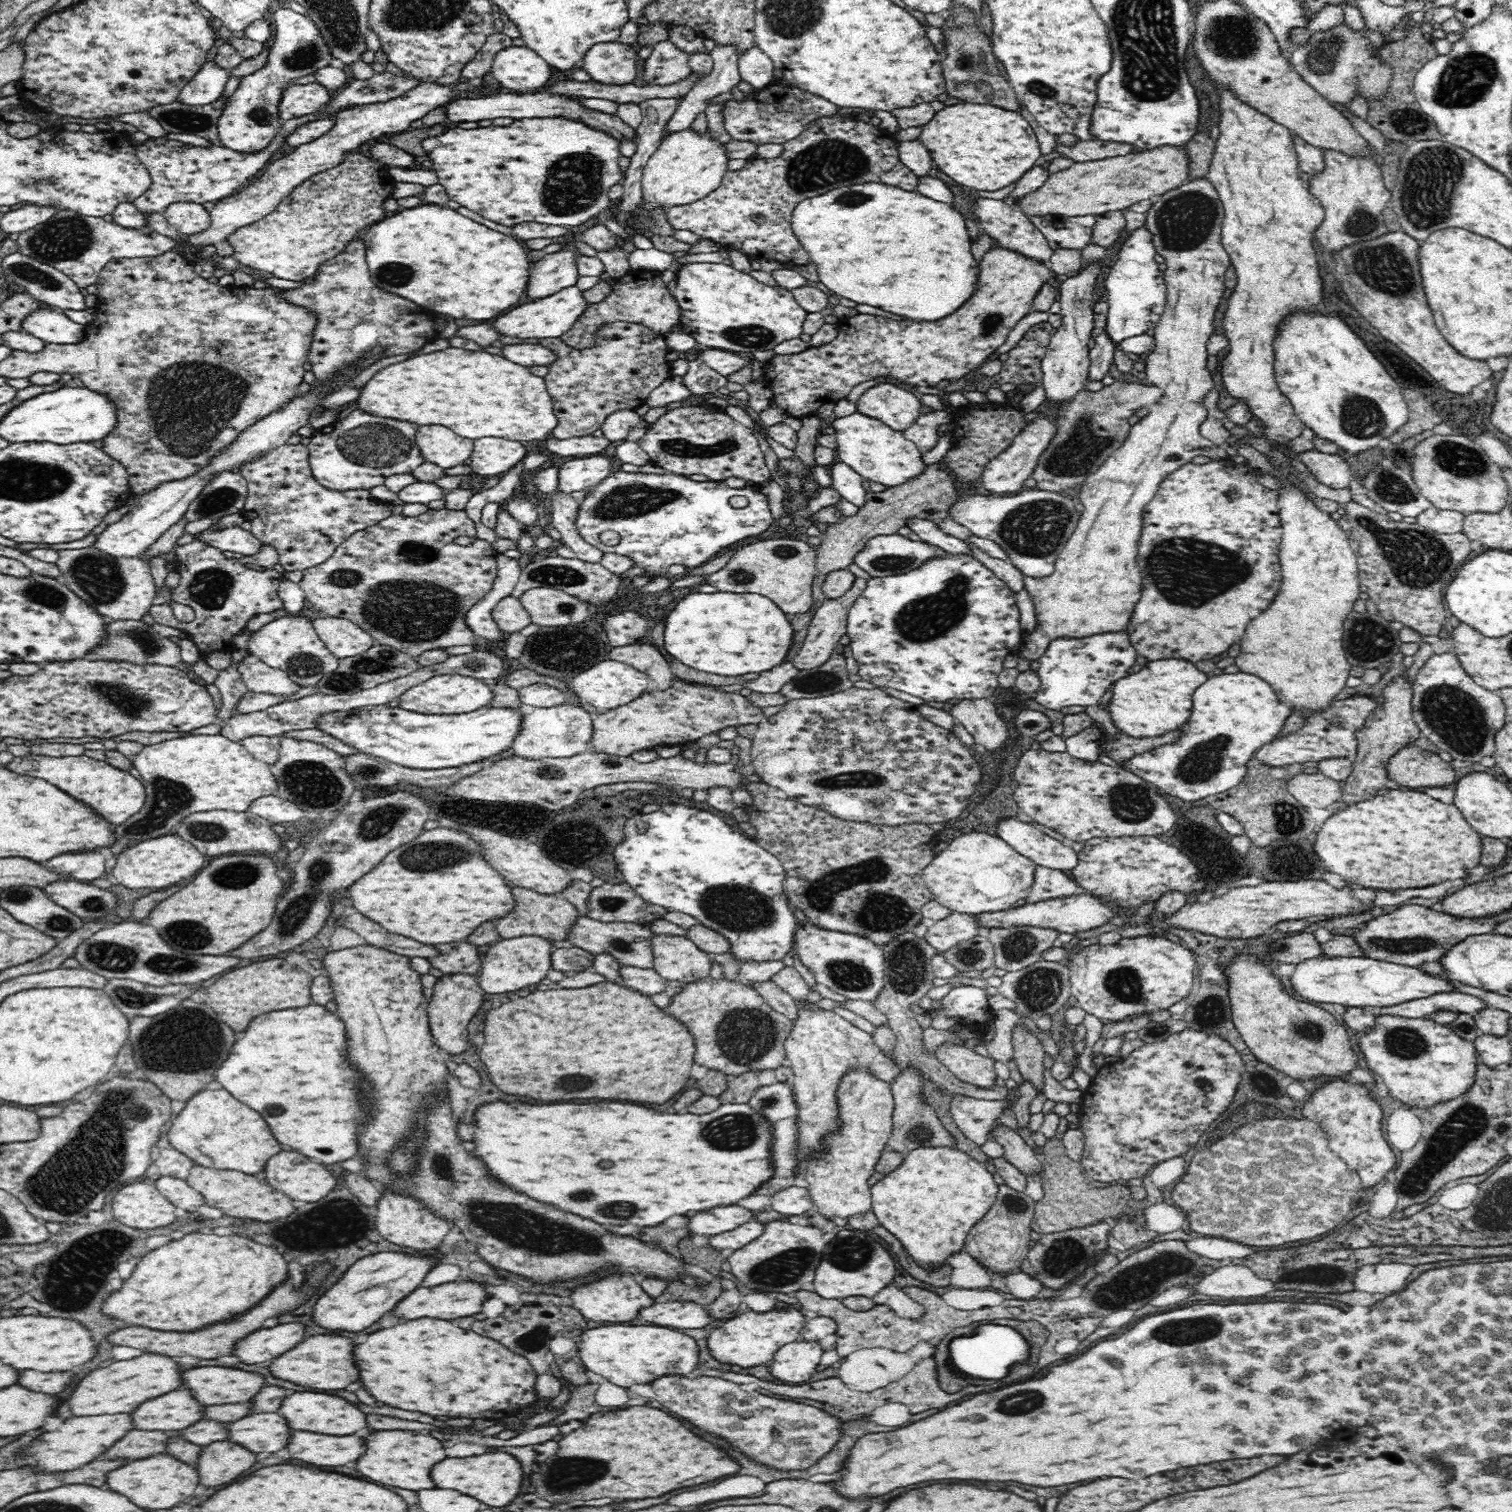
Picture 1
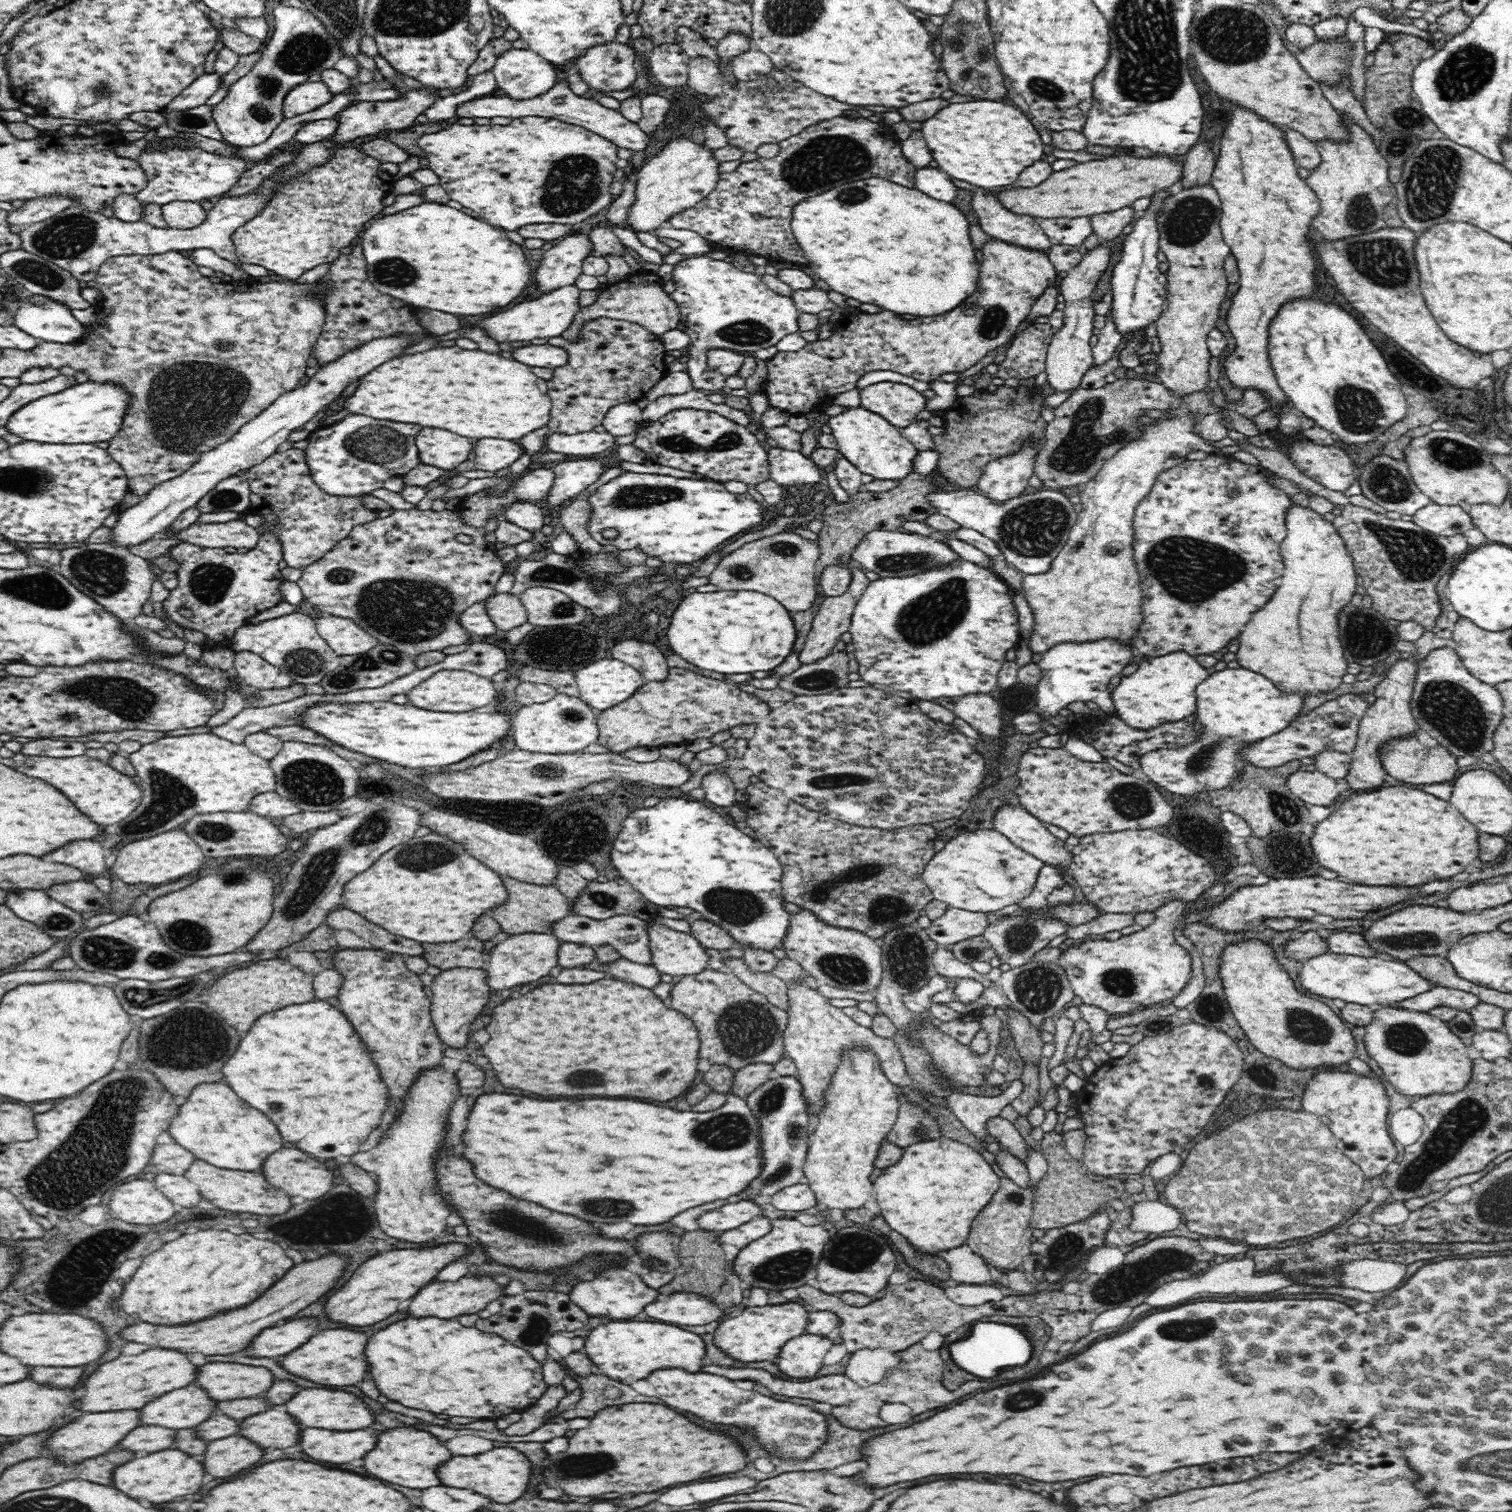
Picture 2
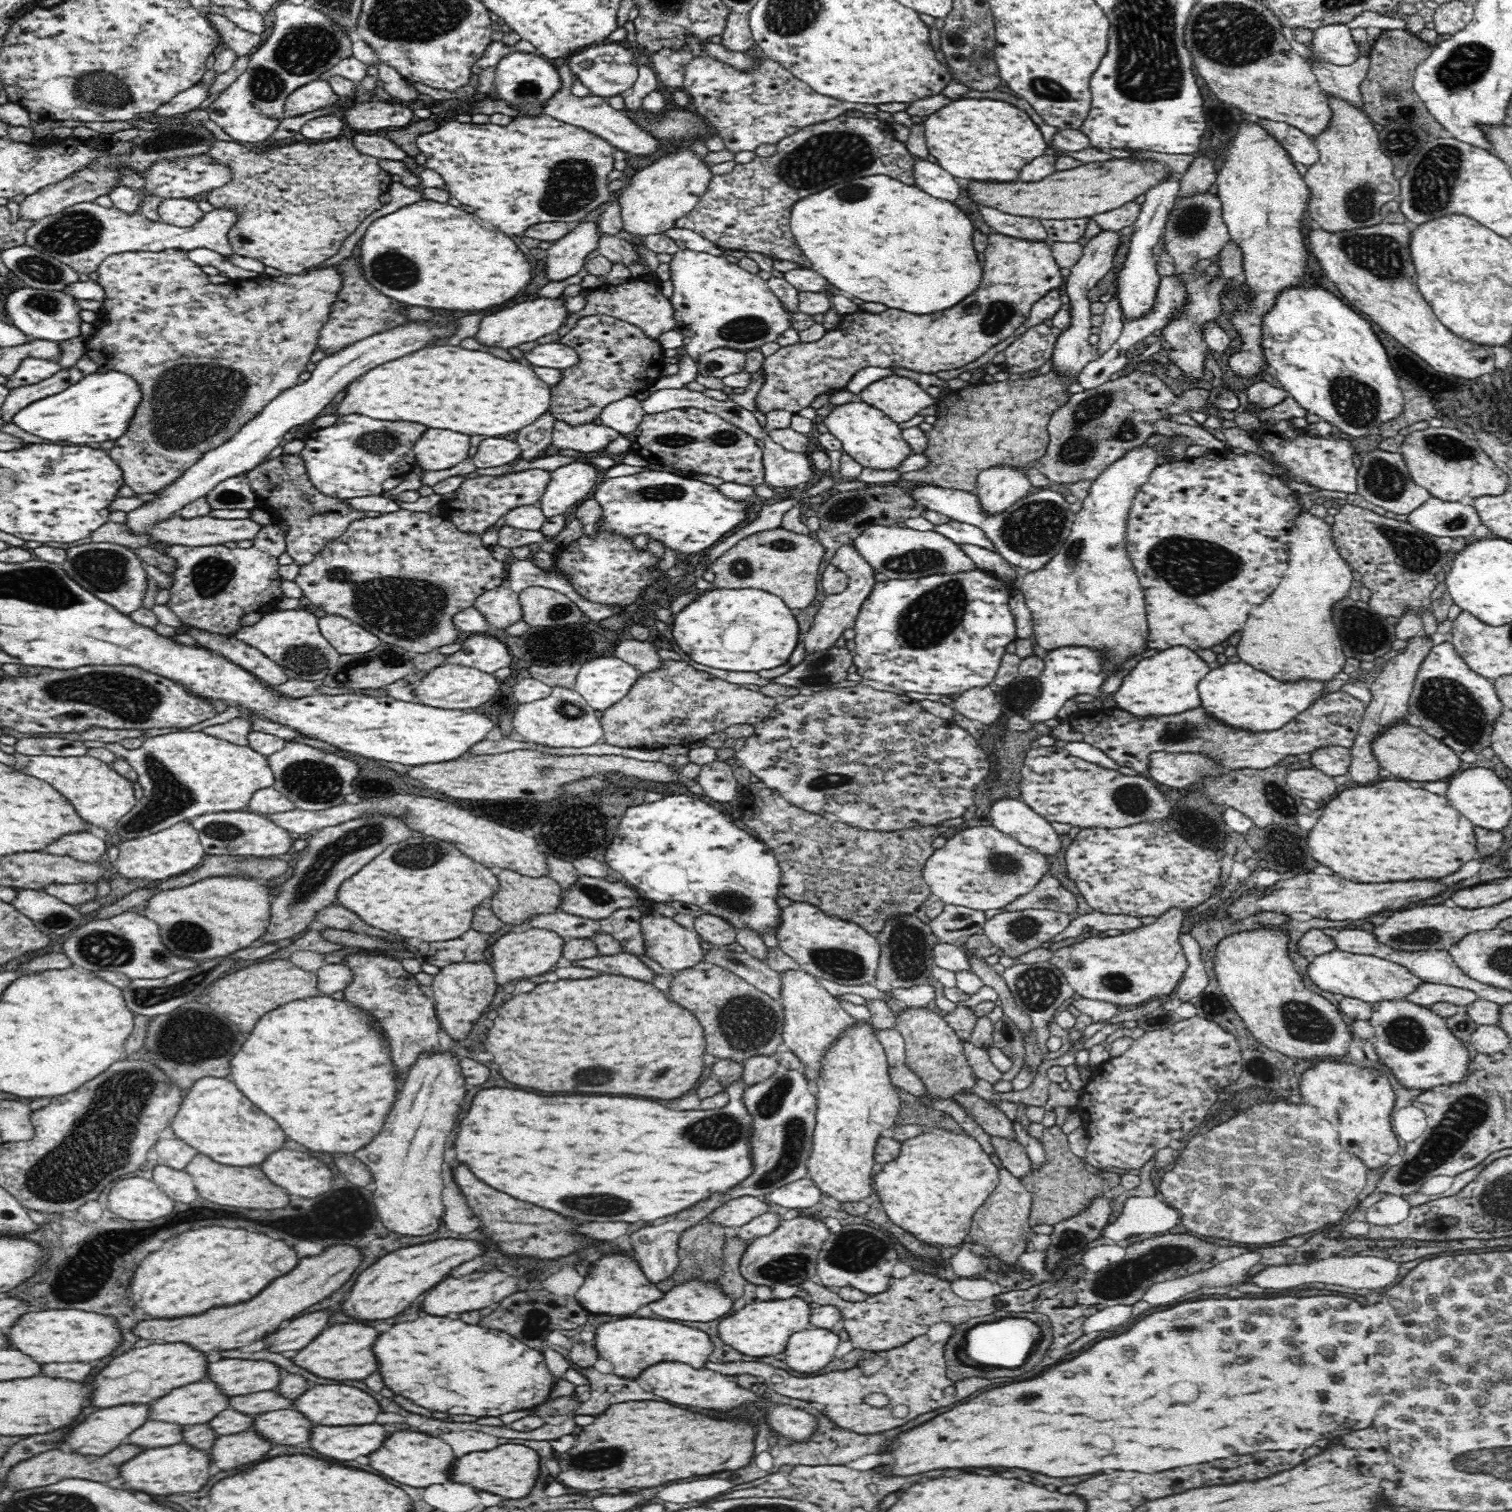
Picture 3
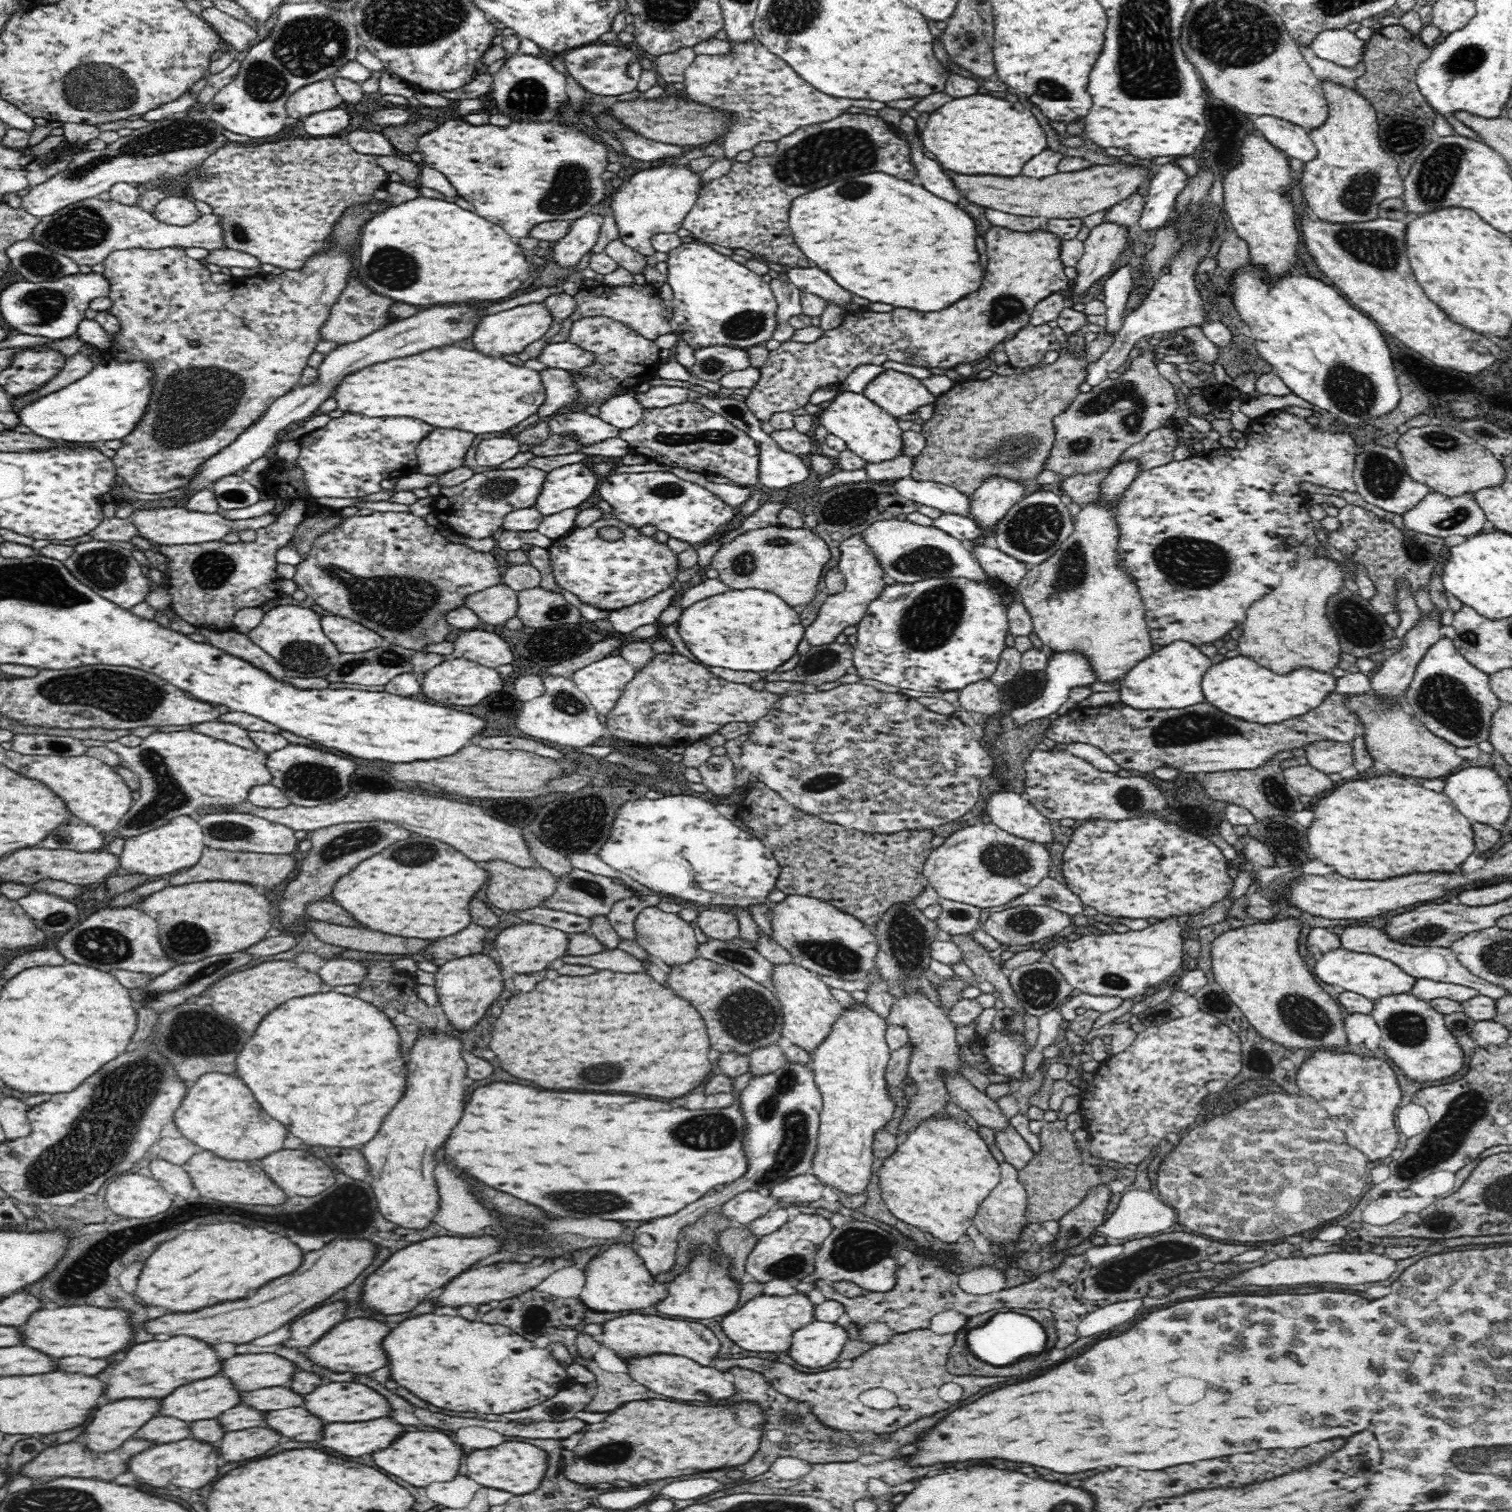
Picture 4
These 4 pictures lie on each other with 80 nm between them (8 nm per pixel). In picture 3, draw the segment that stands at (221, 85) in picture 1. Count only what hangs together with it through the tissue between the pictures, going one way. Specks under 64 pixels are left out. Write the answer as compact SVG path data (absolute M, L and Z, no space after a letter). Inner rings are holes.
M198 82L196 86L188 88L188 90L180 92L171 102L160 106L154 114L158 116L158 120L174 118L176 116L183 116L190 113L193 109L198 109L199 106L209 97L208 84L201 84Z

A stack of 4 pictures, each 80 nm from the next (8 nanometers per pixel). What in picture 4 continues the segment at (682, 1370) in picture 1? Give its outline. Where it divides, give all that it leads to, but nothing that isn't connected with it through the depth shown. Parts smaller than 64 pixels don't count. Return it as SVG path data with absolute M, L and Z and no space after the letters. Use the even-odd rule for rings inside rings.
M626 1313L602 1325L600 1343L614 1351L623 1361L634 1356L650 1356L650 1354L675 1354L685 1356L700 1366L708 1366L716 1359L720 1351L720 1341L711 1329L696 1321L680 1318L660 1317Z

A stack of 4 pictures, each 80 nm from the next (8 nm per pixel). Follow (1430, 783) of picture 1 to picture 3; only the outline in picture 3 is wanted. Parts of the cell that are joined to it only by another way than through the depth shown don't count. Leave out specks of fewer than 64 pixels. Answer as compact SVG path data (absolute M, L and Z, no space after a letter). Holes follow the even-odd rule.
M1400 722L1386 728L1372 740L1372 752L1381 768L1385 768L1398 779L1416 780L1416 782L1436 782L1447 780L1461 764L1457 752L1442 741L1430 736L1423 729Z

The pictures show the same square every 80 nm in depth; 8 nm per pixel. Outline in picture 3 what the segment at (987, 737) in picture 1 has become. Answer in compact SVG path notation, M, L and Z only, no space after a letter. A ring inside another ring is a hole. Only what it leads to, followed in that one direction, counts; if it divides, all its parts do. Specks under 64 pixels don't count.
M988 686L985 688L972 688L963 694L960 694L956 700L953 701L953 708L955 712L970 718L970 720L978 720L990 726L994 725L996 720L1002 714L1002 707L998 700L996 688Z

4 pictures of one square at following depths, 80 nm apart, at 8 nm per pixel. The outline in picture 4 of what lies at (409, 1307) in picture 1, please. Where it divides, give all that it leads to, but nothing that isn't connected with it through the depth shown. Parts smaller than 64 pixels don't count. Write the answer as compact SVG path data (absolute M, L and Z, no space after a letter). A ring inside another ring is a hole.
M556 1258L556 1260L544 1261L542 1266L532 1268L530 1264L520 1264L520 1262L498 1262L496 1266L482 1266L478 1270L470 1270L470 1272L462 1272L460 1276L456 1276L454 1280L450 1280L444 1286L444 1292L436 1298L438 1306L450 1306L450 1308L460 1308L466 1304L488 1304L492 1300L504 1300L532 1288L540 1284L544 1278L550 1276L556 1270L570 1266L572 1260L564 1260L564 1258Z

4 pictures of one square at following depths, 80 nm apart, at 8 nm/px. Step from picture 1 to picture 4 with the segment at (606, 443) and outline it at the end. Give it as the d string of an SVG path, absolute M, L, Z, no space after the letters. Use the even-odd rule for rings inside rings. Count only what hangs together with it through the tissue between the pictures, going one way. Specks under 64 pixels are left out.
M568 412L553 415L548 420L553 434L575 434L577 442L583 446L592 446L606 438L616 438L619 428L604 422L600 417L586 412Z

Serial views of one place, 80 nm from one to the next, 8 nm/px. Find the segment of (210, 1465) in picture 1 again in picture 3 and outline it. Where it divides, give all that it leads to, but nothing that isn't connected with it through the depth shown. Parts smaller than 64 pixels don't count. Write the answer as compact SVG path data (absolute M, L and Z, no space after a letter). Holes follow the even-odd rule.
M252 1428L219 1436L209 1450L211 1462L218 1470L232 1470L242 1464L260 1460L273 1444Z

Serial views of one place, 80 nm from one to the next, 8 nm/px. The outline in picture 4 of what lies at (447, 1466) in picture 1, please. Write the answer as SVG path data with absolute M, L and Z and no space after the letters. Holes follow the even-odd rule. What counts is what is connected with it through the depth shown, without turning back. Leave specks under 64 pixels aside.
M516 1439L518 1442L504 1442L490 1450L476 1450L466 1456L464 1476L486 1488L504 1490L512 1494L534 1492L542 1482L548 1466L545 1450L534 1446L529 1440Z

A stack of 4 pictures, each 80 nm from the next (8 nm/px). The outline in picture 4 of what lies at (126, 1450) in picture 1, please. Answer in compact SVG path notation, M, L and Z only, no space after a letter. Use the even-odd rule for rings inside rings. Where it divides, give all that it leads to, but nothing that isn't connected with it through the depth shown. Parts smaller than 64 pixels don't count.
M156 1416L156 1418L152 1418L152 1422L146 1422L146 1426L142 1426L134 1436L142 1438L142 1440L150 1440L154 1444L164 1444L188 1438L191 1436L191 1432L188 1422L177 1418Z

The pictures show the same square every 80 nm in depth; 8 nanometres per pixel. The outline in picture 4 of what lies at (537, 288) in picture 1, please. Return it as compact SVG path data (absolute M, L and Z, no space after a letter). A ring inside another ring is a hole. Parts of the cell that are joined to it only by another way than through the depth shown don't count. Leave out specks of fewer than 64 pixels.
M589 213L572 221L568 234L557 240L552 248L554 262L570 270L578 266L580 258L590 252L598 242L602 223L604 217Z

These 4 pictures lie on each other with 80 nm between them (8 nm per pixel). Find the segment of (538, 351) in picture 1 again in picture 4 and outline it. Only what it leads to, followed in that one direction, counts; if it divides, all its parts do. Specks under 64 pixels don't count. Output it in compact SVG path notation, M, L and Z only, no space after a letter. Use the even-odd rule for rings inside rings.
M548 342L538 360L547 366L547 368L559 368L562 370L578 370L585 366L590 366L595 359L592 353L580 349L571 342Z

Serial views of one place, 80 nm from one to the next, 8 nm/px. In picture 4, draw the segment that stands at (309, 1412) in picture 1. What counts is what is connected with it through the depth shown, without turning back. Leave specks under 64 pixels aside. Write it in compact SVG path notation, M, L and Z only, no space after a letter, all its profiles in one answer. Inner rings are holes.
M329 1382L317 1386L310 1394L303 1398L303 1407L318 1416L324 1424L330 1422L366 1422L374 1418L388 1416L390 1406L388 1402L374 1390L366 1388L364 1384L354 1384L354 1382Z

